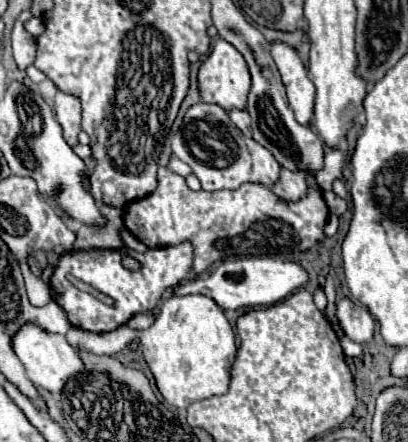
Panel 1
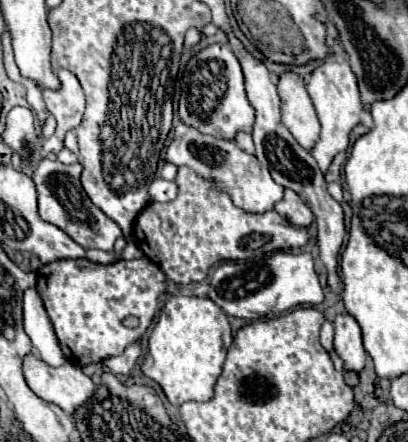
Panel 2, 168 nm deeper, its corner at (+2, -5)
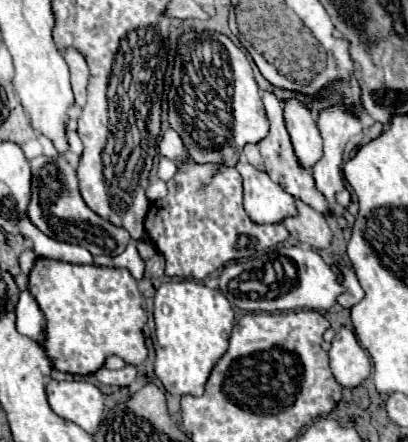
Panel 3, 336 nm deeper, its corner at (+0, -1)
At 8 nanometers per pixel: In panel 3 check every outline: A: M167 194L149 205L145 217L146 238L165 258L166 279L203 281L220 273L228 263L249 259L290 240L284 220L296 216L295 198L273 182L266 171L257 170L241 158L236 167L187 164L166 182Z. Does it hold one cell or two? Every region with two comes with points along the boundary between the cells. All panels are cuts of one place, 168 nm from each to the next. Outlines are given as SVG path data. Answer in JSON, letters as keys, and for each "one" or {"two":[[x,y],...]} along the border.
{"A":{"two":[[235,167],[242,178],[242,207],[245,213],[259,225],[276,222],[282,223]]}}

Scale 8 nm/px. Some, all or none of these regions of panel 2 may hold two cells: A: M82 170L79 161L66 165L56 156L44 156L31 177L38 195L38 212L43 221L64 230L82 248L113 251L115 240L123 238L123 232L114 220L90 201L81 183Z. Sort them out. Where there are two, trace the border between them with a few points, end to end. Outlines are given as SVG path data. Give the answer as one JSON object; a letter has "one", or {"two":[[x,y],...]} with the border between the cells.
{"A":"one"}

